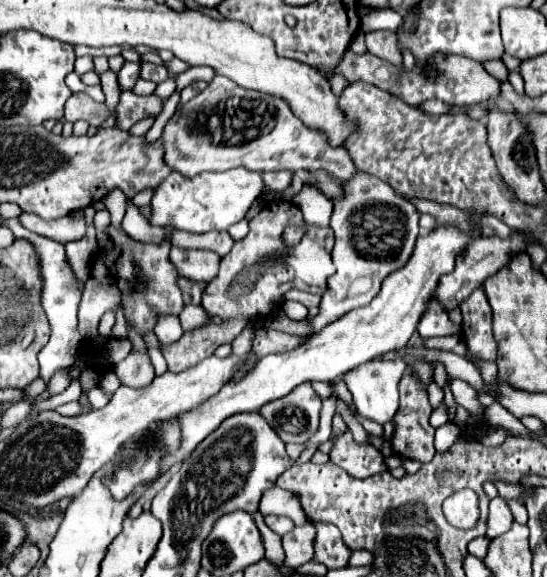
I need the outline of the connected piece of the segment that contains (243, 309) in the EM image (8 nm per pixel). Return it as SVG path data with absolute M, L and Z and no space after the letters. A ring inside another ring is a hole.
M278 200L264 204L266 208L250 222L250 232L244 240L236 242L232 252L222 258L220 274L208 284L202 296L202 308L210 316L220 316L224 322L220 326L206 326L200 330L186 332L178 342L162 346L162 354L172 372L196 366L200 360L214 354L220 344L232 342L246 320L256 316L270 316L280 302L280 296L290 288L300 288L310 294L322 296L328 288L328 278L334 274L334 264L330 258L334 246L334 232L330 228L312 228L302 220L302 212L294 202ZM288 226L304 226L306 234L300 244L288 248L282 234Z

